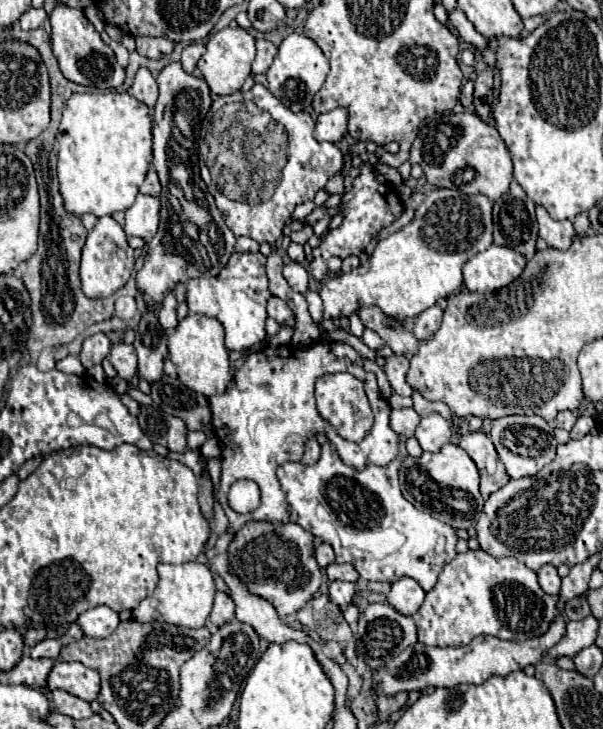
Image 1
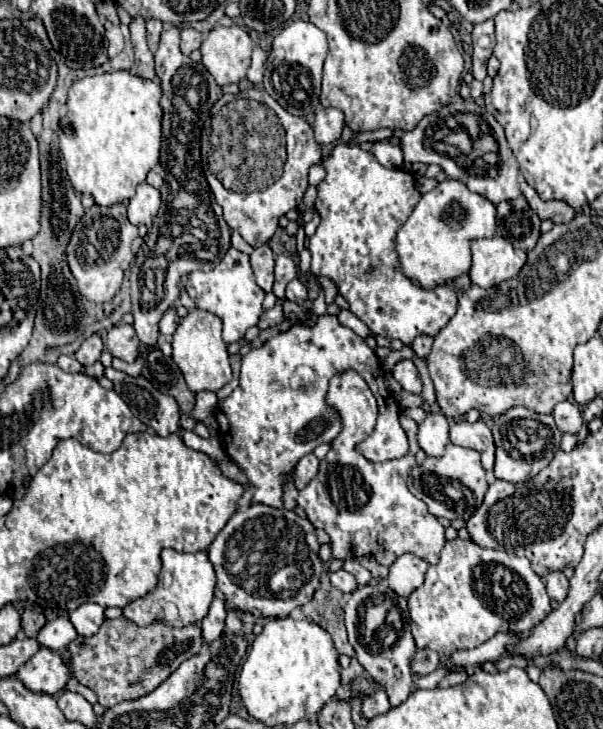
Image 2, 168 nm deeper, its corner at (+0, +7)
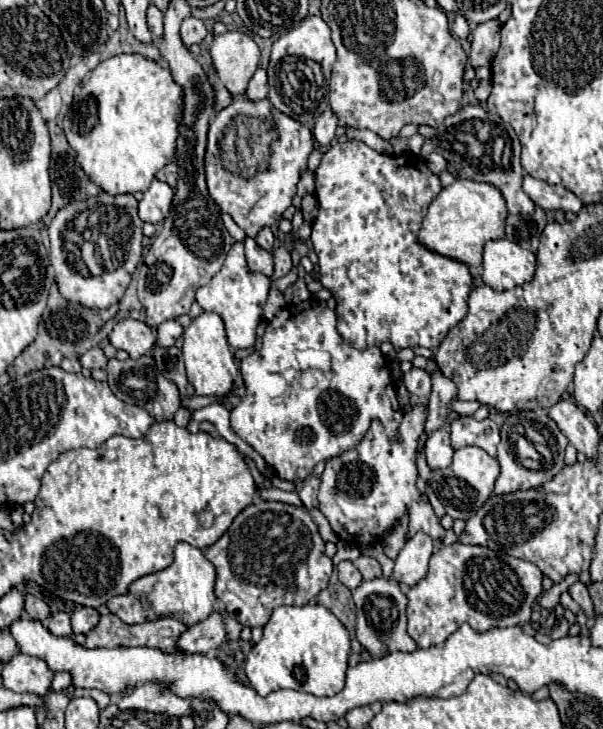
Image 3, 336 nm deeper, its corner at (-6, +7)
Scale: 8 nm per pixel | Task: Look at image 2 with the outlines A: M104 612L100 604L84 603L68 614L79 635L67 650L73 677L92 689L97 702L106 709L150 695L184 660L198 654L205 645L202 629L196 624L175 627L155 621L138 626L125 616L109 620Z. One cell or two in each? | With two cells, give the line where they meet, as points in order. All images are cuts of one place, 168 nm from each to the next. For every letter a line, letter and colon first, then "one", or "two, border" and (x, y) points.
A: two, border (106, 618), (96, 633), (88, 636), (78, 635)

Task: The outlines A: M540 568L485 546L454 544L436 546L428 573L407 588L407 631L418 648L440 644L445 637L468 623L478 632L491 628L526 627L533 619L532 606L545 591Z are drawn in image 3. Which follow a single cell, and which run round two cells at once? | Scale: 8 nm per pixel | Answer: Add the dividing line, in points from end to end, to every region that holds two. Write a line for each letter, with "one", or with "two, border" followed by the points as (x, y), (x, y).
A: one

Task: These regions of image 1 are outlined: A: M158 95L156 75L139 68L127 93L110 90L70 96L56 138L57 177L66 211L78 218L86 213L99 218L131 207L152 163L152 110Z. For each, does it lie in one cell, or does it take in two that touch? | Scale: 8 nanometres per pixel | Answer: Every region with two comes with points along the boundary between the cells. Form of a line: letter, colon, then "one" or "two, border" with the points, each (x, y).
A: two, border (127, 92), (141, 100), (151, 111)

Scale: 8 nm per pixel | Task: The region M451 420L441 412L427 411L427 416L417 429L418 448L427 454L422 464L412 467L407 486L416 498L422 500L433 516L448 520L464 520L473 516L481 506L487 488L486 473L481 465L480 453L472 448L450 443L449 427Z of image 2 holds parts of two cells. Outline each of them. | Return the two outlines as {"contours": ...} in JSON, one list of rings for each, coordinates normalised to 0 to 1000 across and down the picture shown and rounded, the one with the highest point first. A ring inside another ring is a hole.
{"contours":[[[[708,564],[708,571],[697,579],[692,588],[693,615],[718,627],[735,626],[740,612],[746,608],[745,586],[748,576],[731,565]]],[[[743,608],[735,626],[708,624],[700,636],[683,641],[675,667],[690,683],[706,691],[710,702],[718,708],[748,715],[760,712],[776,715],[798,694],[811,669],[806,649],[791,617]]]]}

